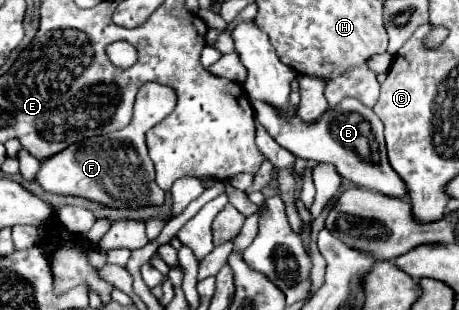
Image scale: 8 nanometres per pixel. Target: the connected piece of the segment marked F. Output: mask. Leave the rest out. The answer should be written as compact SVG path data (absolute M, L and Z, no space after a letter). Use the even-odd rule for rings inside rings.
M145 83L137 93L133 119L129 127L117 133L91 137L87 139L87 145L75 143L59 151L59 155L47 157L47 161L41 161L41 169L37 173L39 185L51 193L79 195L109 207L161 205L165 193L155 183L155 169L153 161L147 155L145 133L161 119L165 119L167 113L173 111L175 103L177 97L171 91L171 87L165 87L161 83Z

